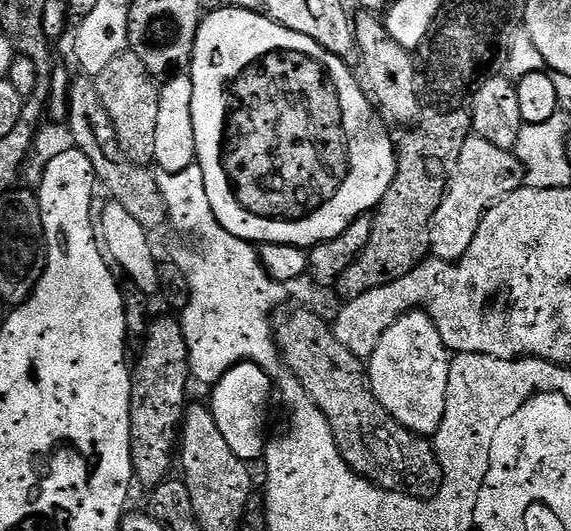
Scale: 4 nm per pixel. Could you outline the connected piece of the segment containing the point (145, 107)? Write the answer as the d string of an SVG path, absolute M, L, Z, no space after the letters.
M128 50L112 58L95 78L95 83L103 102L103 110L107 110L119 144L123 146L123 154L127 154L133 164L152 165L155 161L155 129L159 119L161 93L158 81L150 76L147 66L139 62L135 53Z

